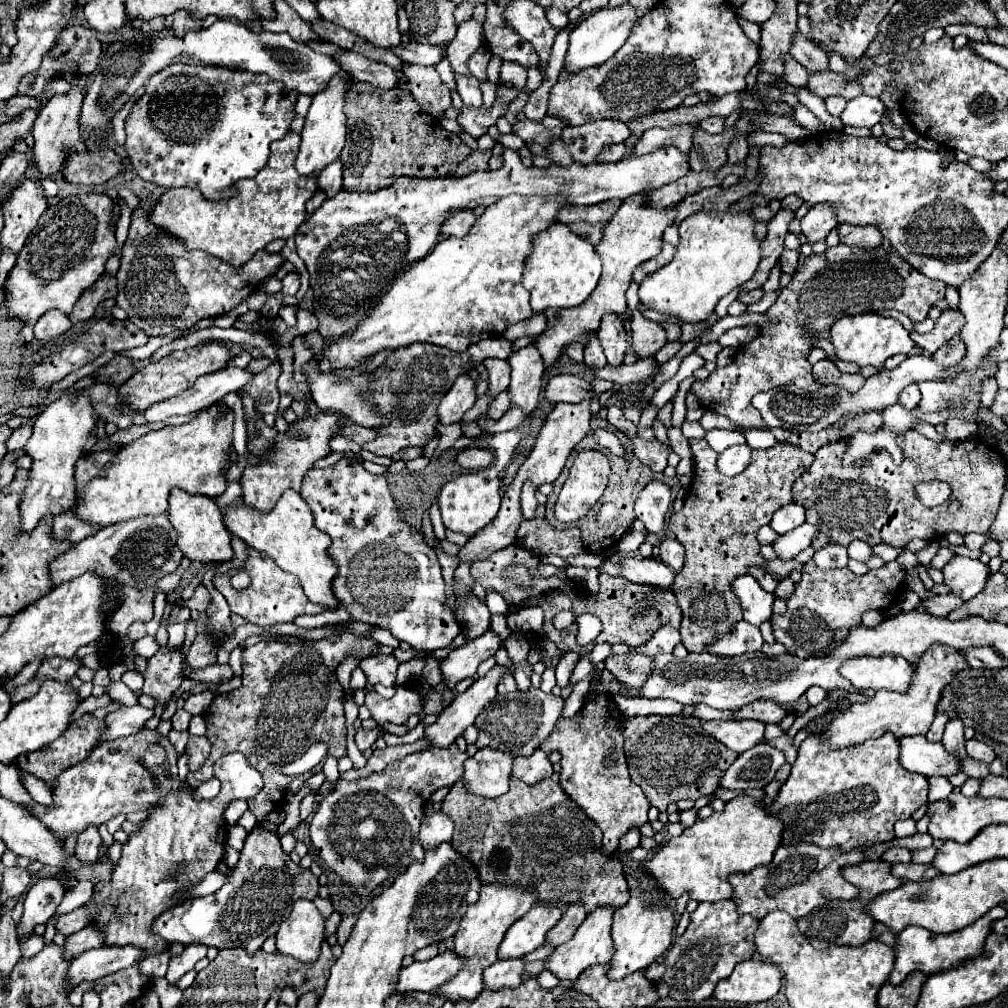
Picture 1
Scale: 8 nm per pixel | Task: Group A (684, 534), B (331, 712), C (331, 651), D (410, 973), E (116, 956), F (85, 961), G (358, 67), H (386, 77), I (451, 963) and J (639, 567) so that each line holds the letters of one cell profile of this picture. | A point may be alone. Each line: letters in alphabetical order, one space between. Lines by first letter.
A
B C
D I
E F
G H
J

